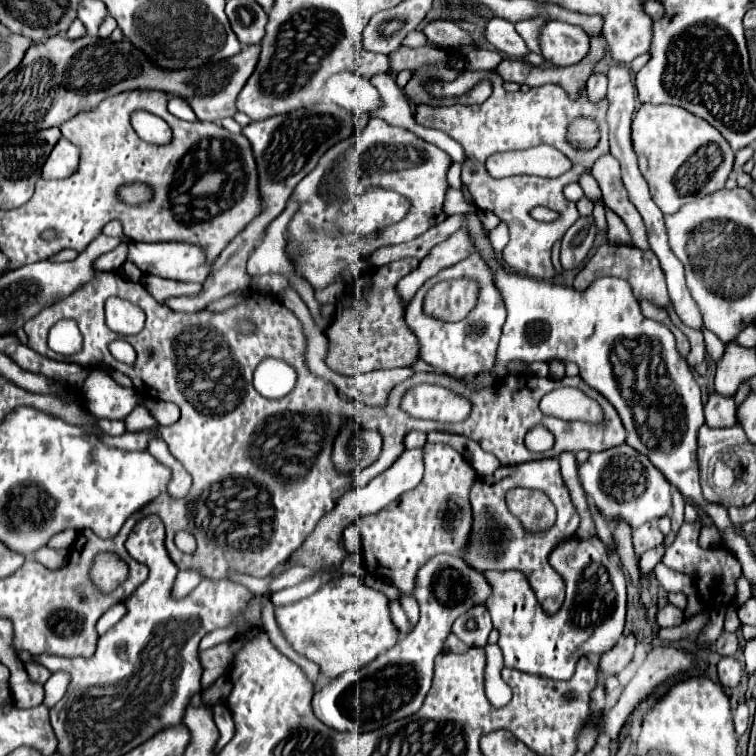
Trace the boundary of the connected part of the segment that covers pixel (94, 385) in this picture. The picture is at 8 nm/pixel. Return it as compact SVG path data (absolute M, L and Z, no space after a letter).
M99 369L91 371L85 379L83 397L87 409L101 409L101 415L119 415L119 419L125 419L139 401L135 389L117 385L111 375Z

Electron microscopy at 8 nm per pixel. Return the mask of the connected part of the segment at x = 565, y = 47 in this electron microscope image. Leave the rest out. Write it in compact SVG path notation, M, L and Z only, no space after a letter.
M545 21L539 31L541 55L553 65L579 63L589 51L589 35L565 21Z

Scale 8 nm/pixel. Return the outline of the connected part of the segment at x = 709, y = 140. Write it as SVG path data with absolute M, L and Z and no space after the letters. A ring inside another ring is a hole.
M643 103L633 117L633 147L653 201L665 215L723 189L735 163L735 151L727 145L727 139L711 123L677 105Z

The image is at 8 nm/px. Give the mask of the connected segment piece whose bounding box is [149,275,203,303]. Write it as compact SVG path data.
M150 276L150 294L161 303L167 297L181 297L181 295L197 295L201 293L199 283L181 283L171 279L159 279L157 276Z

